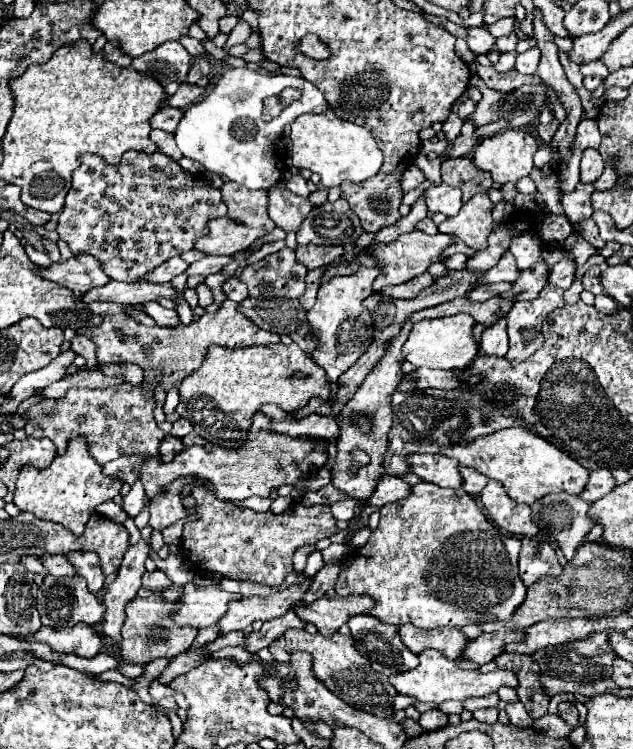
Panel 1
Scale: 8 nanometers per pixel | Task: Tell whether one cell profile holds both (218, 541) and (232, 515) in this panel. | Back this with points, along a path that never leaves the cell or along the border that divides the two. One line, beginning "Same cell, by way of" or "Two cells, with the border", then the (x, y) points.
Same cell, by way of (214, 537), (220, 531)

